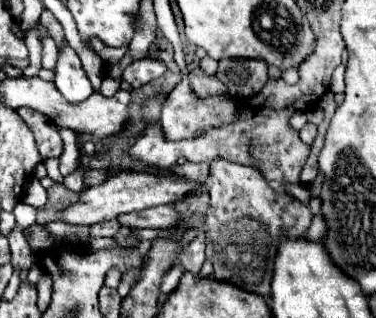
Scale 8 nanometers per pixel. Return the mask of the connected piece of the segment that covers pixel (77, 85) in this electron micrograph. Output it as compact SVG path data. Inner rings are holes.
M64 47L58 51L58 61L54 67L56 79L54 85L62 93L62 97L70 103L82 103L86 101L94 89L90 85L90 79L80 63L80 57L72 47Z

